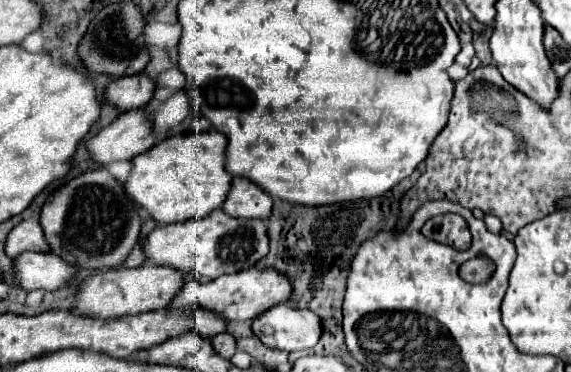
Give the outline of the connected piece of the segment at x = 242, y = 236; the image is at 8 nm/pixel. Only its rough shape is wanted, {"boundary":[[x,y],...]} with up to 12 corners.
{"boundary":[[230,219],[158,225],[150,263],[196,279],[254,267],[266,225]]}

